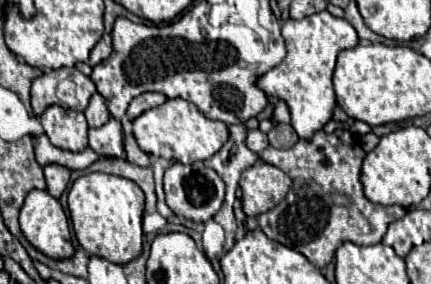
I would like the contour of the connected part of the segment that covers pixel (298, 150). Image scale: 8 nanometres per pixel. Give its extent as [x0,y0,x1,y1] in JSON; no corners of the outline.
[257,130,407,268]

